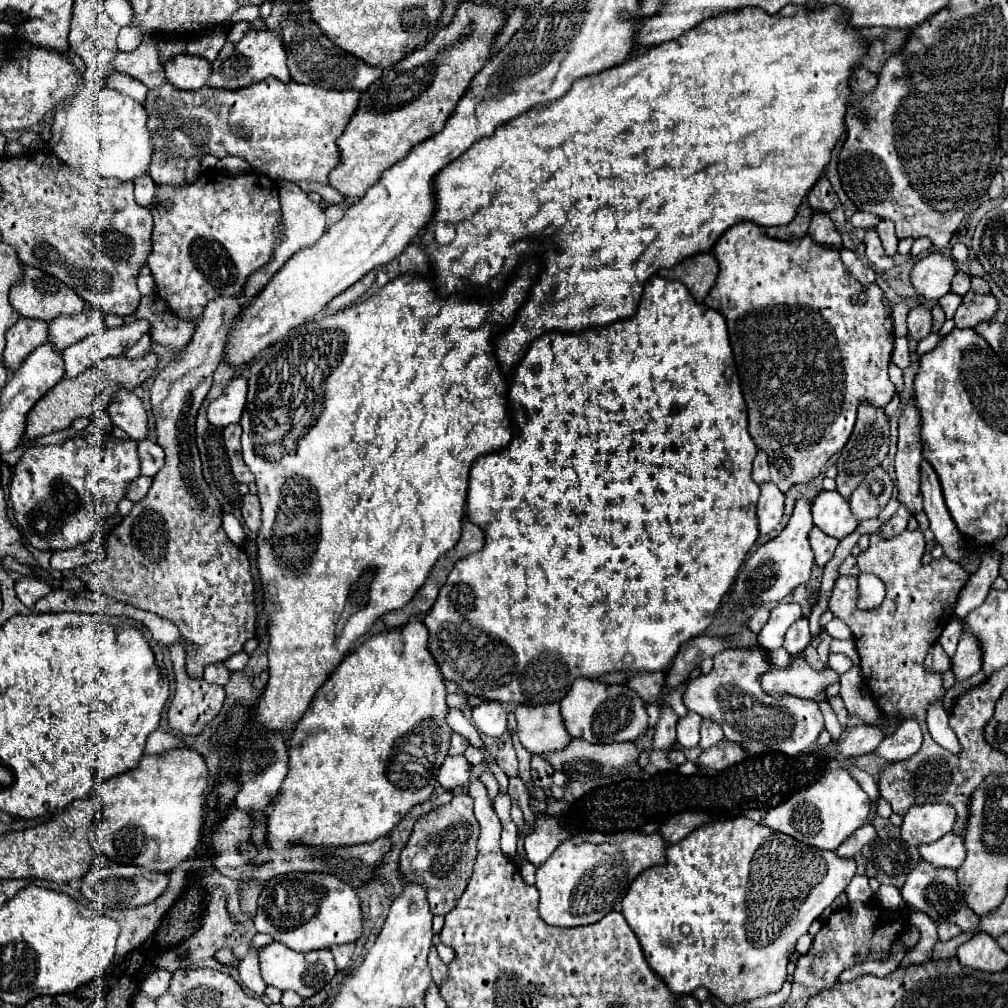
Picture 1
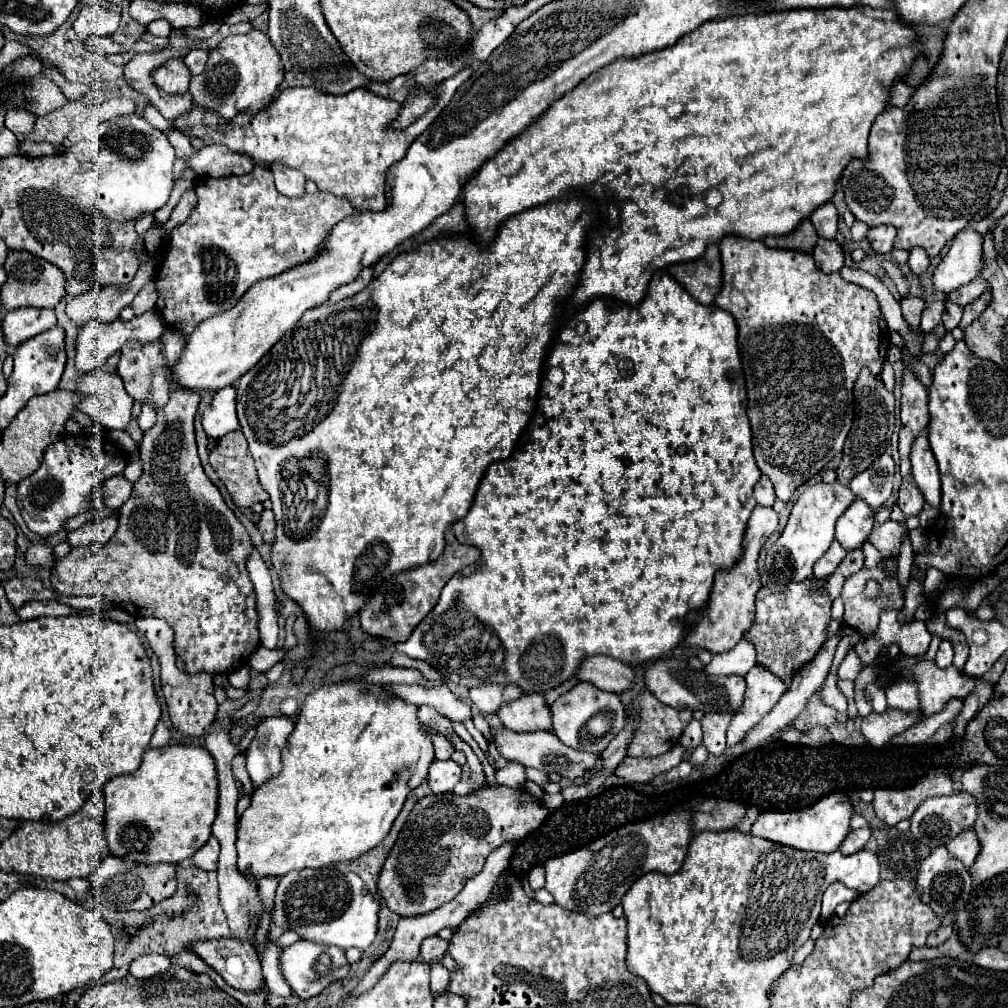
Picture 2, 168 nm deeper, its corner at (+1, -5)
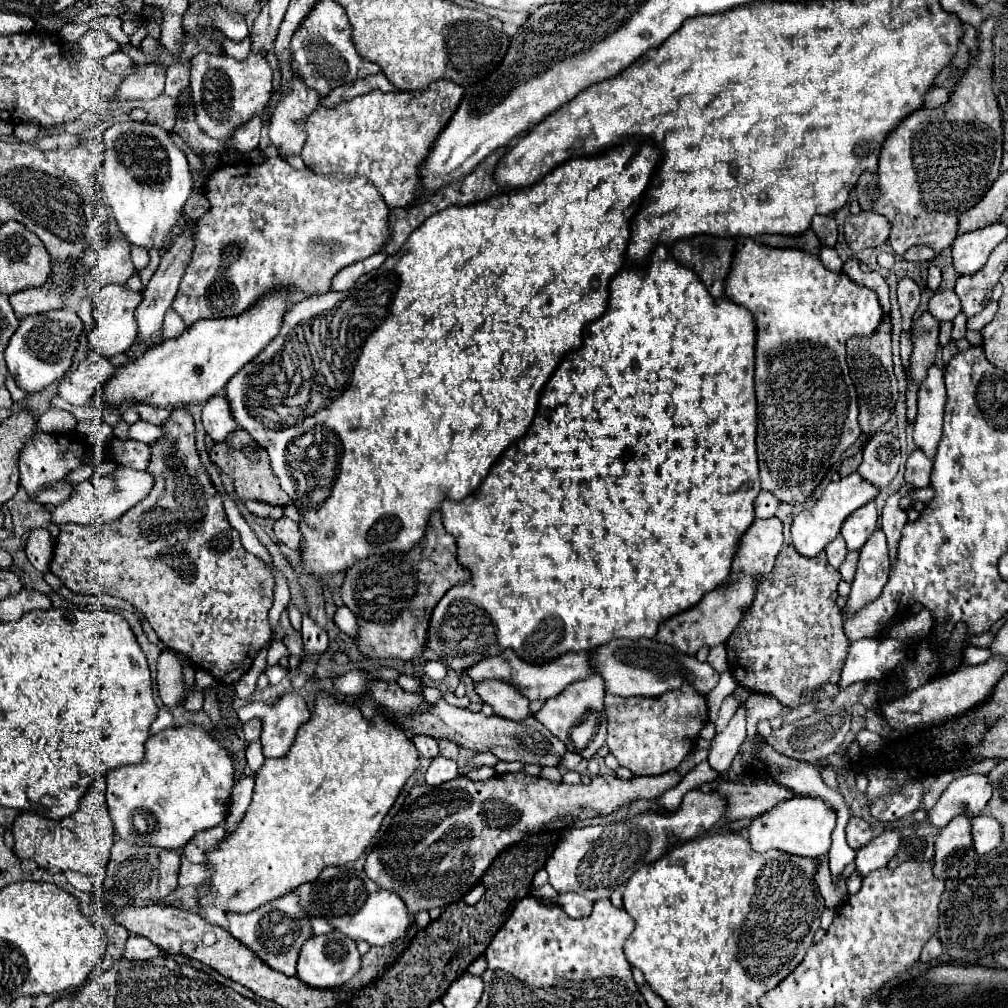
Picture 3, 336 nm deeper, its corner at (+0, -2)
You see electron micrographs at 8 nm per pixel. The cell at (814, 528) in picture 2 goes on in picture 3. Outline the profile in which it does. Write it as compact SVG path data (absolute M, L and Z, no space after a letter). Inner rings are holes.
M856 472L846 478L840 478L838 482L830 482L826 486L826 492L818 500L814 500L814 504L808 510L802 510L800 514L794 516L792 526L790 526L790 534L792 534L790 544L794 546L794 550L800 556L806 556L806 558L818 556L824 550L824 546L830 544L838 536L840 526L846 520L846 516L850 512L858 510L860 506L868 504L870 500L874 500L876 494L878 494L878 488L874 488L872 484L862 480Z

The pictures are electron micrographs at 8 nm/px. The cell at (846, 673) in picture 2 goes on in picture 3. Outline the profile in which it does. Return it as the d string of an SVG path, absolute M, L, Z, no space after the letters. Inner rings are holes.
M892 638L856 640L848 648L848 658L842 668L838 686L846 688L854 682L882 680L906 656L906 644Z

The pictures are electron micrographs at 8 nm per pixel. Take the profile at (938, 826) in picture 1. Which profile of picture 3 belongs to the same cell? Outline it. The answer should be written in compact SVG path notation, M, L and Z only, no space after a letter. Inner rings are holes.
M960 776L948 784L934 808L928 810L928 822L932 828L942 830L946 824L950 824L950 820L954 820L954 816L976 818L986 808L990 796L992 786L986 776Z

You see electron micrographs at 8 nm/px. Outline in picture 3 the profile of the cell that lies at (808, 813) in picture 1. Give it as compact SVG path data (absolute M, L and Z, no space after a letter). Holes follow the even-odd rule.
M794 794L790 800L784 800L782 804L776 804L776 808L770 808L770 812L754 818L752 824L748 826L748 836L756 852L766 852L776 848L788 854L816 858L828 854L830 834L834 826L836 826L836 812L830 804L818 800L816 796Z

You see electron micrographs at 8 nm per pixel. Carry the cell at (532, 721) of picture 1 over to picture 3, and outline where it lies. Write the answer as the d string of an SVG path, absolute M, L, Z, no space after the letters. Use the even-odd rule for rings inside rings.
M482 682L476 684L476 692L482 698L482 702L490 704L494 714L510 720L526 720L526 716L532 716L530 712L530 702L510 684L506 682Z

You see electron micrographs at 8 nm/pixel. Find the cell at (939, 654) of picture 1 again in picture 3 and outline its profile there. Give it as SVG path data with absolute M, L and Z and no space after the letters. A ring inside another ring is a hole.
M890 496L882 510L882 530L888 538L888 552L890 552L892 566L896 564L898 544L900 544L906 522L908 522L908 512L904 508L900 508L900 496Z

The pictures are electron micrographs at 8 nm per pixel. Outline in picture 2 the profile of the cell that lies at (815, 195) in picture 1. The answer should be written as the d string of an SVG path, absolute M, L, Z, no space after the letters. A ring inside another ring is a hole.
M833 203L821 205L815 213L811 213L811 223L819 237L823 239L835 239L837 233L837 209Z

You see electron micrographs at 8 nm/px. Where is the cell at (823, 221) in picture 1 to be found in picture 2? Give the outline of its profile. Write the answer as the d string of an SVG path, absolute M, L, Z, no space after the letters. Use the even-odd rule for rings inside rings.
M819 239L813 249L813 259L823 273L837 273L843 267L843 251L837 241Z

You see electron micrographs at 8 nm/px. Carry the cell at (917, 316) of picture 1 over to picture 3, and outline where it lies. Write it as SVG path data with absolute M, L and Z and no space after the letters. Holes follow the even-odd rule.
M938 290L928 304L928 312L938 320L954 320L960 312L960 300L954 290Z

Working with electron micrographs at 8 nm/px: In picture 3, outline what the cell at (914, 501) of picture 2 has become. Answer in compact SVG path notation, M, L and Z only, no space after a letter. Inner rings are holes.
M914 450L906 462L904 482L912 484L916 490L930 486L930 474L932 474L932 460L920 454L920 450Z

